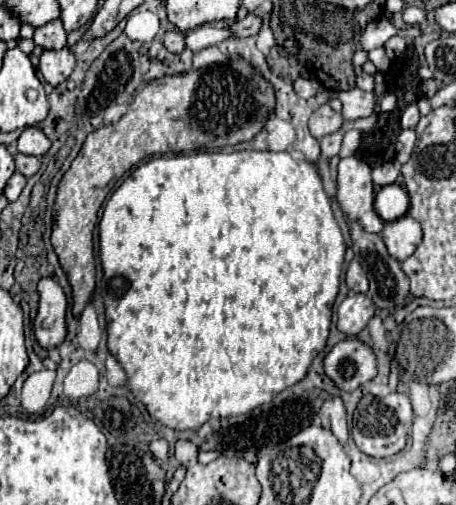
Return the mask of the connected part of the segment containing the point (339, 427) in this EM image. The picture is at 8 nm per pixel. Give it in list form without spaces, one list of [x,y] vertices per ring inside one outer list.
[[[335,397],[325,401],[319,411],[319,417],[323,421],[323,427],[327,427],[339,439],[339,443],[345,445],[349,437],[349,429],[347,429],[347,417],[345,417],[345,407],[341,399]]]

